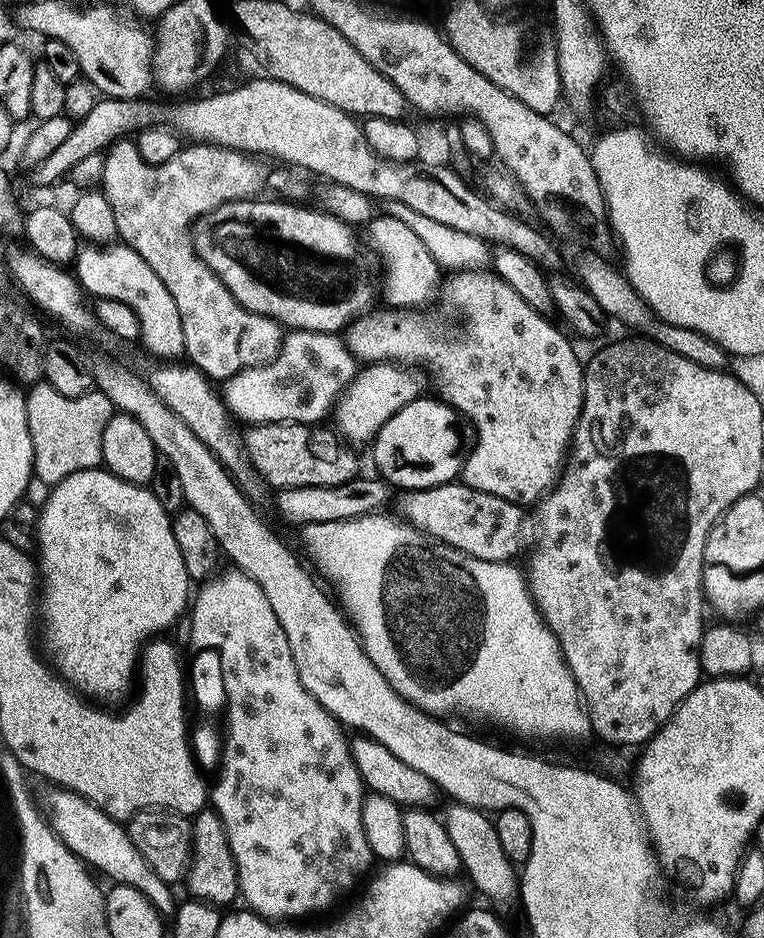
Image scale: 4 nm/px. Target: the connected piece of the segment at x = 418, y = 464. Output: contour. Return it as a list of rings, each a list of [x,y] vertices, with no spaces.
[[[439,398],[411,400],[378,430],[370,445],[381,477],[400,490],[451,484],[461,475],[465,453],[460,452],[460,424],[456,409]]]

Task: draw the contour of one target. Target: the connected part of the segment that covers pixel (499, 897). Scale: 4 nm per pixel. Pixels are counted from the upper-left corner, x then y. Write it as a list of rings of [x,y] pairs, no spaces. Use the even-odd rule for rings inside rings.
[[[448,802],[442,811],[442,819],[446,826],[446,834],[450,834],[450,842],[454,842],[454,850],[458,850],[458,858],[463,875],[472,879],[472,884],[485,896],[487,903],[516,904],[520,891],[518,868],[506,858],[502,846],[498,842],[498,830],[493,817],[489,813],[457,802]]]

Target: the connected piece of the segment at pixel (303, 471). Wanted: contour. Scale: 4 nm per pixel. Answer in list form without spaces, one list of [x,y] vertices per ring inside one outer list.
[[[286,423],[286,424],[254,424],[251,425],[247,430],[243,433],[242,439],[244,442],[244,454],[249,464],[251,464],[252,469],[255,470],[256,473],[263,478],[265,485],[269,489],[279,490],[282,488],[297,488],[298,486],[338,486],[342,482],[350,482],[351,480],[357,479],[358,473],[356,472],[360,468],[360,460],[356,457],[357,449],[355,447],[349,446],[344,437],[340,435],[339,432],[336,431],[335,427],[328,426],[328,428],[320,428],[324,426],[313,426],[311,424],[294,424],[294,423]]]

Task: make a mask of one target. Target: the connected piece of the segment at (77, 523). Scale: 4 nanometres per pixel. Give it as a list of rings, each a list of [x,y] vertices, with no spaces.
[[[103,467],[91,468],[90,470],[78,470],[78,474],[70,474],[70,478],[62,478],[62,482],[51,485],[48,497],[46,498],[46,502],[39,505],[38,508],[39,516],[37,518],[35,535],[35,547],[38,549],[38,553],[40,552],[40,556],[38,555],[38,580],[40,583],[38,588],[38,636],[39,639],[40,636],[42,639],[44,639],[44,648],[49,652],[50,655],[52,655],[52,660],[50,659],[51,667],[55,669],[60,679],[65,680],[66,683],[72,685],[72,687],[75,688],[76,691],[85,698],[95,698],[100,702],[108,702],[104,700],[122,699],[123,696],[127,694],[128,687],[130,687],[131,684],[133,687],[134,677],[138,672],[138,661],[140,659],[140,653],[144,645],[147,644],[149,640],[159,637],[161,634],[167,633],[164,631],[166,631],[167,628],[170,627],[171,624],[174,623],[175,620],[183,614],[183,612],[185,615],[186,609],[190,604],[190,592],[188,596],[188,587],[190,587],[190,581],[188,579],[188,575],[186,574],[186,566],[182,562],[182,553],[178,550],[178,542],[174,542],[172,516],[170,515],[170,512],[167,512],[167,510],[164,509],[163,502],[160,501],[159,498],[151,492],[152,490],[153,489],[151,487],[142,484],[131,484],[130,482],[126,482],[122,478],[118,478],[114,473],[105,470]]]

